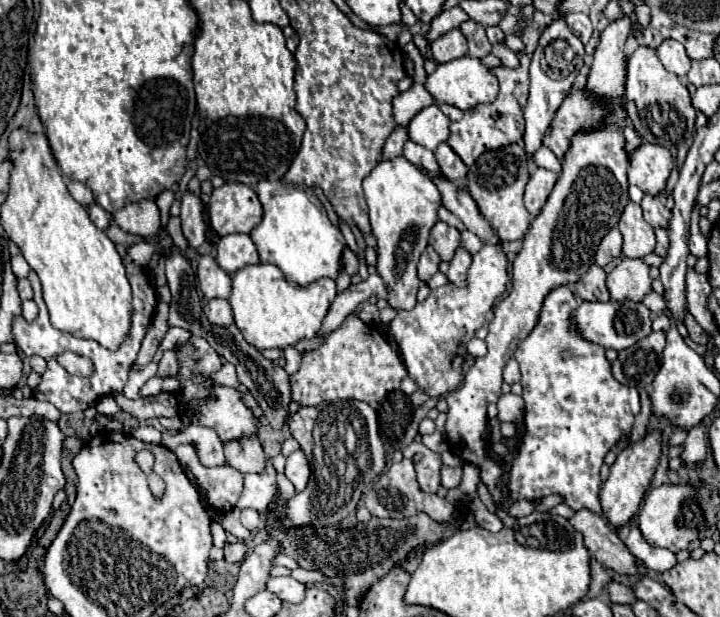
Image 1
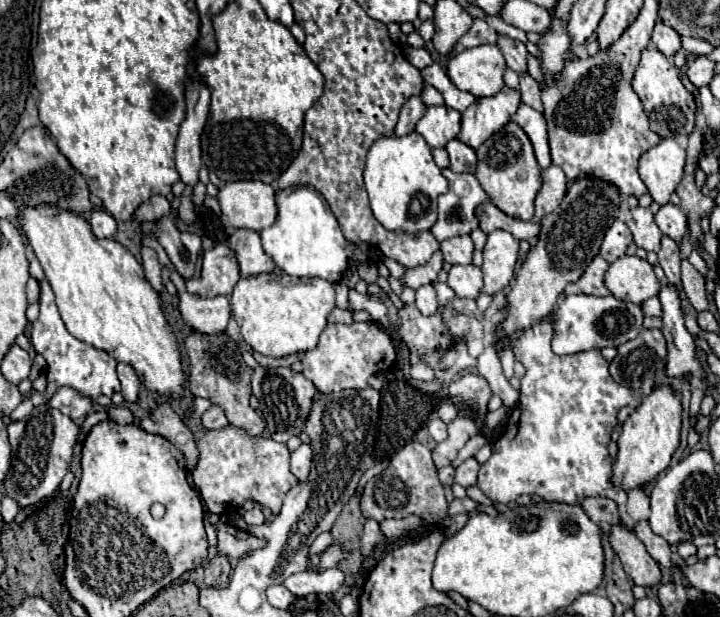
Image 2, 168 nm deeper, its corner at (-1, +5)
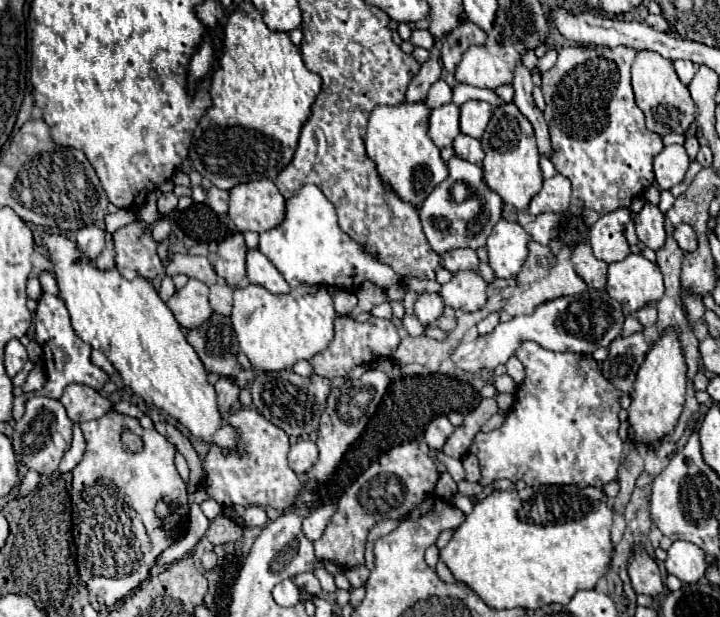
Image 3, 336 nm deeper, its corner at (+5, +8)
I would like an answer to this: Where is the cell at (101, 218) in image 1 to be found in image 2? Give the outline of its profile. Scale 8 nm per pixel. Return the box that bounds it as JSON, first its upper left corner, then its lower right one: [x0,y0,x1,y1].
[90,210,116,238]

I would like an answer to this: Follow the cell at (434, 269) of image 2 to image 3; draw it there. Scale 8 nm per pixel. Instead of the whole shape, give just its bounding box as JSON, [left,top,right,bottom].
[420,157,504,253]

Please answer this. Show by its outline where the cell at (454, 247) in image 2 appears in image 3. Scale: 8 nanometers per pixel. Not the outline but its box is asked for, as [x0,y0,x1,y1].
[442,249,480,273]

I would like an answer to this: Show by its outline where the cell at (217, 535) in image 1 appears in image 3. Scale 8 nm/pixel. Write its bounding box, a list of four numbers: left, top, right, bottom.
[200,499,222,521]

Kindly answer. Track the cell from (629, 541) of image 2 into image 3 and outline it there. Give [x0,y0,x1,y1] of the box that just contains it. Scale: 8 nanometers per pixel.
[628,551,664,597]

